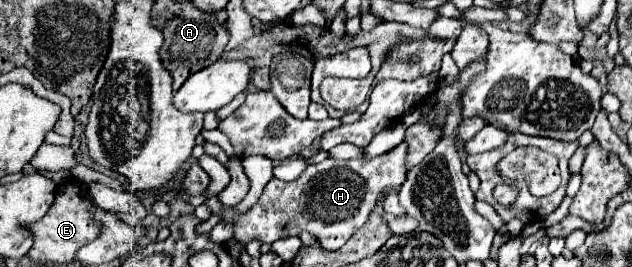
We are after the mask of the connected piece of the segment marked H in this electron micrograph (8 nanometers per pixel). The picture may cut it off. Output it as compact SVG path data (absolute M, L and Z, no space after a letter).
M400 143L392 151L374 157L370 161L350 159L336 161L324 159L318 165L308 165L306 171L292 183L284 183L280 179L272 179L264 187L264 195L260 201L244 215L236 215L234 209L226 209L220 205L218 197L206 199L206 205L212 213L222 213L222 219L234 219L234 237L236 241L248 243L252 239L260 239L262 243L274 243L282 237L298 235L300 231L310 231L318 237L320 245L328 251L340 249L354 231L358 231L368 215L374 211L378 197L398 193L400 185L406 179L406 143Z

